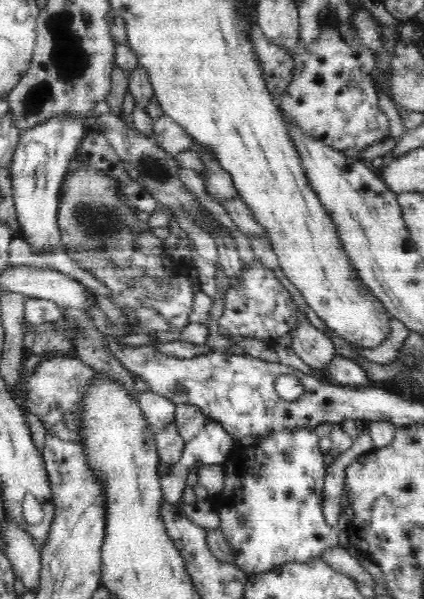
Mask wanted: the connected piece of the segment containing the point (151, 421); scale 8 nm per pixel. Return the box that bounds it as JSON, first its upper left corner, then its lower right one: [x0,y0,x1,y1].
[137,390,176,432]

